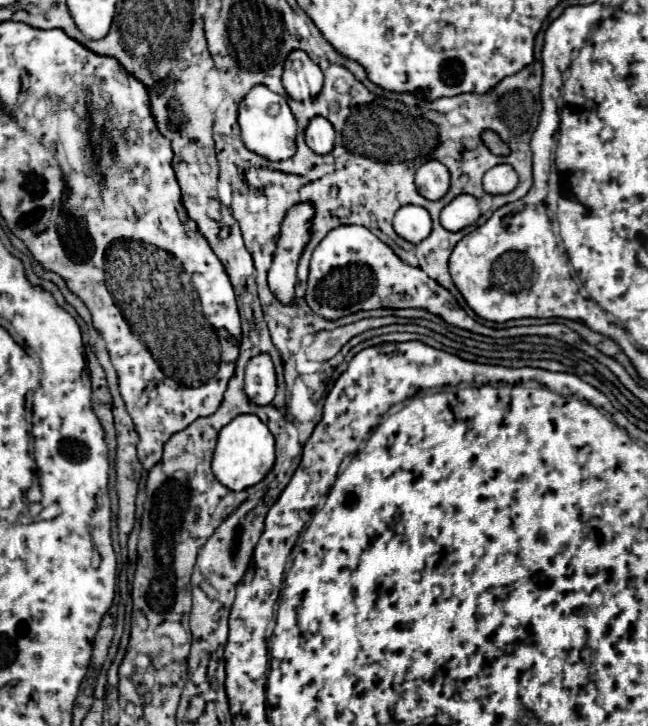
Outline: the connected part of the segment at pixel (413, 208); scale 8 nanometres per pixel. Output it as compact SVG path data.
M416 204L402 206L394 216L394 230L404 240L418 244L424 238L428 238L430 230L432 230L430 214L422 206L416 206Z

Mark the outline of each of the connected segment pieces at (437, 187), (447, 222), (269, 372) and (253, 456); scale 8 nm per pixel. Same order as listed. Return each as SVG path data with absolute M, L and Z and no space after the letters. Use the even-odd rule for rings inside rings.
M430 160L416 170L416 188L424 198L440 200L448 192L448 186L450 172L442 162Z
M470 194L456 196L448 206L444 206L444 210L440 214L442 226L450 232L458 232L458 230L474 224L478 218L480 218L478 200Z
M268 354L248 360L244 370L244 392L256 406L268 406L276 396L276 372Z
M240 414L220 430L212 458L212 470L220 484L238 492L258 484L274 466L274 436L254 414Z

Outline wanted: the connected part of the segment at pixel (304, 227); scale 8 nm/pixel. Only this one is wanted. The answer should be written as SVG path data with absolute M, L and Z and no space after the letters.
M304 202L294 206L282 224L274 262L272 262L272 268L268 270L268 286L282 304L294 302L296 266L306 242L310 240L312 214L314 214L314 208L308 202Z

